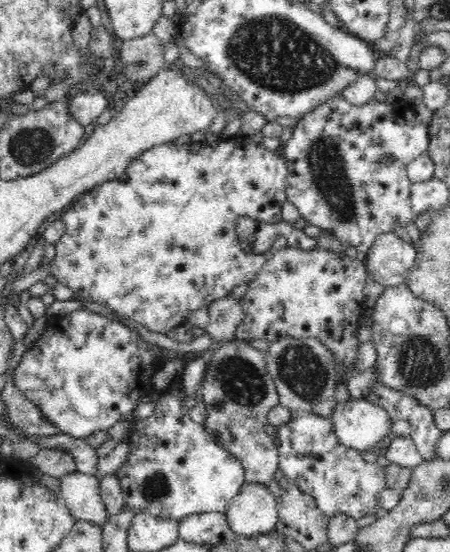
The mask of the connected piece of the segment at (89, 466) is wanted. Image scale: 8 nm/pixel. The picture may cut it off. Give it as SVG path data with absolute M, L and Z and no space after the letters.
M55 434L55 436L39 436L36 438L41 448L57 448L69 451L75 459L76 470L91 476L99 472L99 456L86 439L71 436L71 434Z

